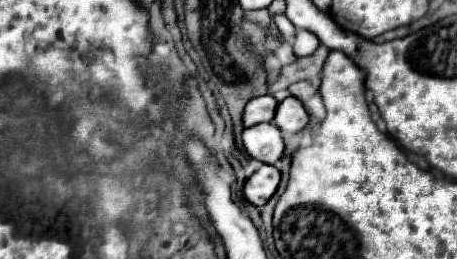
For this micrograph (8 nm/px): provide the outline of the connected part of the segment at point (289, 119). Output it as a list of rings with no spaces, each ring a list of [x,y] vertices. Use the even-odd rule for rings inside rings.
[[[287,97],[283,103],[279,103],[273,121],[285,133],[299,133],[307,127],[309,113],[297,97]]]

